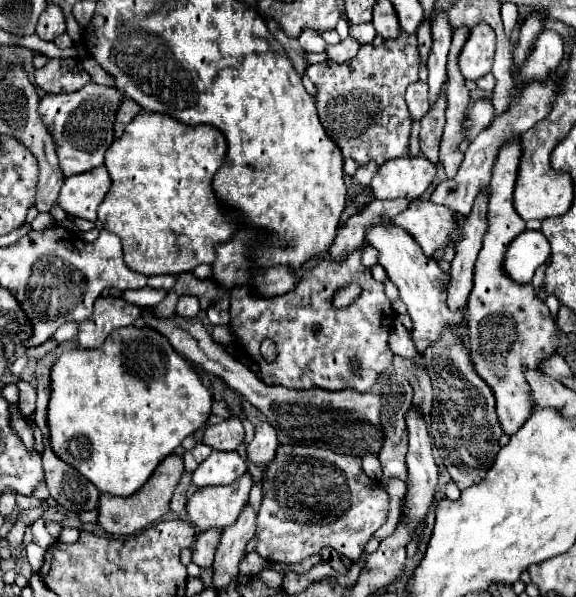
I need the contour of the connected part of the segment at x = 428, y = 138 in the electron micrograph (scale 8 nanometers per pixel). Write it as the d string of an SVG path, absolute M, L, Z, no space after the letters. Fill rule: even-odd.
M442 85L442 97L430 107L430 111L422 117L422 129L420 129L420 149L422 155L426 155L434 165L438 165L438 145L444 129L444 117L446 113L446 85Z

